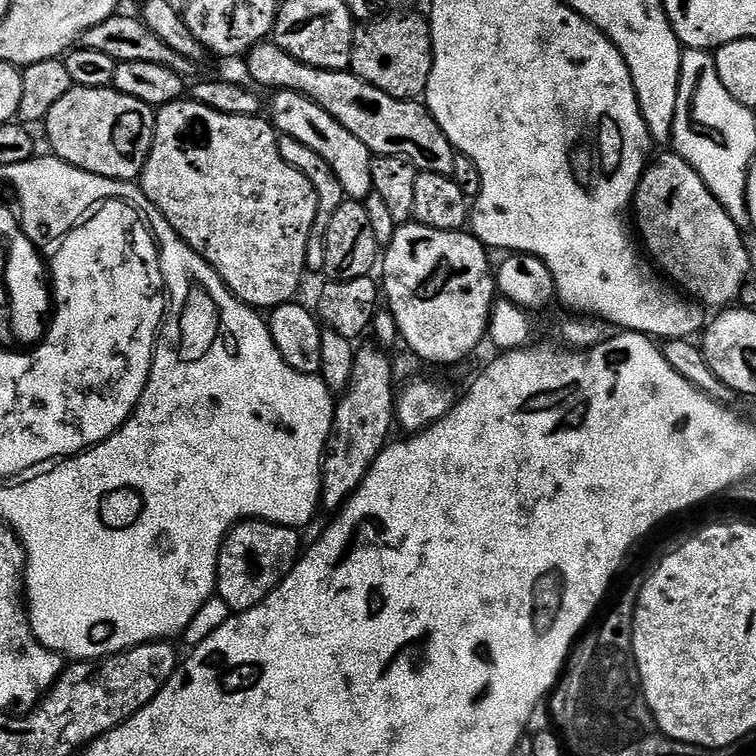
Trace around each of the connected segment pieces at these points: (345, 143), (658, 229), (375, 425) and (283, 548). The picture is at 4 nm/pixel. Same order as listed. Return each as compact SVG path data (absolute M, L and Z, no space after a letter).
M281 90L273 96L276 97L272 100L270 123L277 133L280 136L298 138L298 142L310 146L310 150L314 150L314 154L322 154L322 158L326 158L330 170L334 170L338 182L342 182L345 197L349 200L363 202L373 192L372 175L370 174L373 158L371 150L362 146L362 142L358 142L358 138L354 138L354 134L350 134L350 130L346 130L337 120L330 118L330 114L326 114L326 110L322 110L322 106L310 102L310 98L297 92Z
M668 150L665 156L655 160L656 157L640 175L640 180L636 183L636 194L630 205L631 211L636 211L636 228L644 239L643 247L646 252L648 247L647 255L654 261L655 267L677 289L683 290L705 309L723 310L735 301L732 299L743 290L744 279L748 276L748 248L740 237L743 236L742 230L732 221L730 214L726 214L718 198L710 194L702 178L698 178L696 171L676 155L675 151Z
M361 347L357 351L354 370L350 370L350 382L335 405L332 432L328 435L328 445L324 447L324 461L320 467L320 504L331 510L343 508L354 490L358 490L370 466L389 443L388 431L394 428L392 364L384 353L387 351L371 347Z
M241 520L231 528L216 562L218 600L233 613L244 612L262 602L290 574L302 552L301 533L295 528L271 524L265 520Z

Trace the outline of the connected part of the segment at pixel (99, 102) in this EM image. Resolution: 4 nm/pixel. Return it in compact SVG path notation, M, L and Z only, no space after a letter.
M111 86L77 88L69 92L50 110L42 122L48 131L51 155L65 160L78 170L98 174L102 178L136 182L144 171L144 163L154 142L156 112L152 105L130 98Z

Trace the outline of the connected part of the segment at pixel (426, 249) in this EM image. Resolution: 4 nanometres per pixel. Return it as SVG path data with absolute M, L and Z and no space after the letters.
M415 222L397 227L392 240L382 252L382 296L385 301L388 299L386 308L394 318L399 339L408 343L408 348L414 355L421 356L432 364L453 366L460 361L467 361L472 356L471 352L480 343L485 343L488 320L492 317L492 306L498 296L494 268L493 265L488 265L487 255L489 253L484 245L464 230L434 230Z

